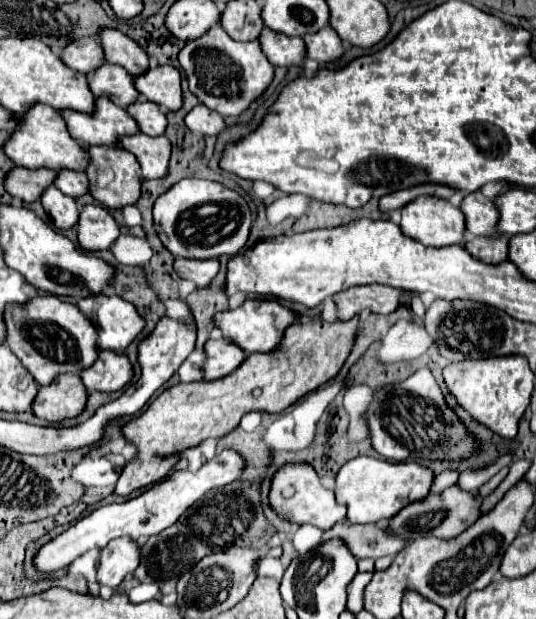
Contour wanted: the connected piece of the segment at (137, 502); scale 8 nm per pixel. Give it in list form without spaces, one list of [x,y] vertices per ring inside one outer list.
[[[223,451],[215,455],[213,459],[203,463],[201,469],[197,471],[173,471],[171,475],[167,475],[167,479],[157,481],[153,487],[149,487],[141,495],[127,499],[123,503],[103,505],[83,515],[81,519],[77,519],[69,529],[65,529],[61,535],[47,541],[35,553],[33,567],[41,575],[55,573],[59,569],[69,567],[75,559],[83,557],[87,551],[103,549],[109,541],[119,539],[119,537],[129,537],[129,539],[137,539],[139,543],[145,543],[151,535],[157,535],[163,529],[171,527],[179,519],[179,515],[185,509],[189,509],[203,493],[225,487],[227,483],[233,483],[235,479],[239,479],[241,471],[243,471],[243,459],[235,451]]]

